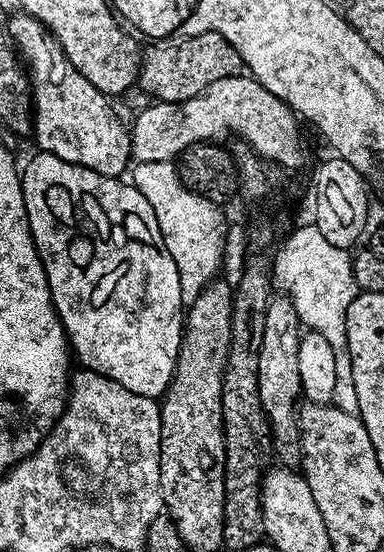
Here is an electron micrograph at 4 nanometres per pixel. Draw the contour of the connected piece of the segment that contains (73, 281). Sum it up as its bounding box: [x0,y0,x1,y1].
[20,151,183,399]

